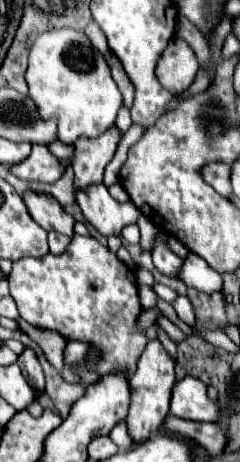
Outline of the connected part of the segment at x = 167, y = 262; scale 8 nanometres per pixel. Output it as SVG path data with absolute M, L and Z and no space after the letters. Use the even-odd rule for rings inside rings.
M162 239L156 243L156 249L152 249L152 261L154 261L154 267L156 267L160 273L164 273L164 275L168 275L168 277L174 277L174 279L178 279L178 273L180 273L182 263L184 263L180 257L176 257L176 253L172 253L172 251L162 243Z

